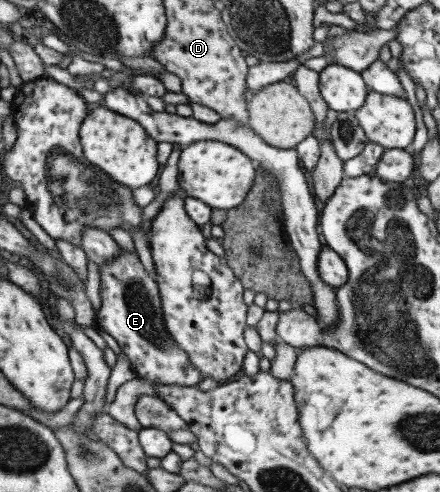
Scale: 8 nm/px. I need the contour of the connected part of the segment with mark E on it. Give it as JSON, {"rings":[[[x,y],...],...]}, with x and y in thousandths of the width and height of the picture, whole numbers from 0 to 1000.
{"rings":[[[270,506],[270,520],[223,541],[225,551],[225,604],[227,622],[220,628],[220,663],[248,679],[275,709],[305,748],[311,768],[334,772],[334,776],[366,778],[373,783],[407,783],[418,787],[448,785],[459,768],[457,762],[432,742],[420,713],[411,713],[395,699],[395,691],[382,683],[373,665],[368,634],[364,624],[361,593],[355,575],[339,565],[325,539],[316,533],[314,518],[302,512],[284,512]]]}

